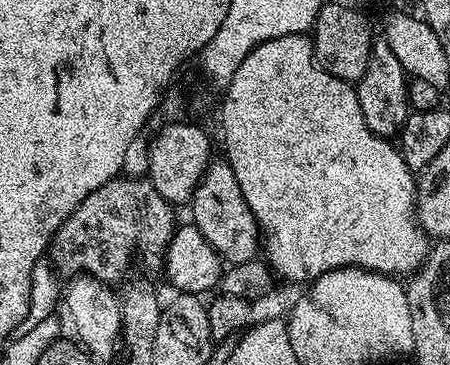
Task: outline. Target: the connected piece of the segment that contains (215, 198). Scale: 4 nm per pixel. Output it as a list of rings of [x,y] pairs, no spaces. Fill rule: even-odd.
[[[215,158],[207,165],[207,173],[189,201],[190,208],[190,219],[199,227],[201,234],[205,234],[209,246],[213,246],[228,265],[249,262],[260,255],[261,229],[226,159]]]

